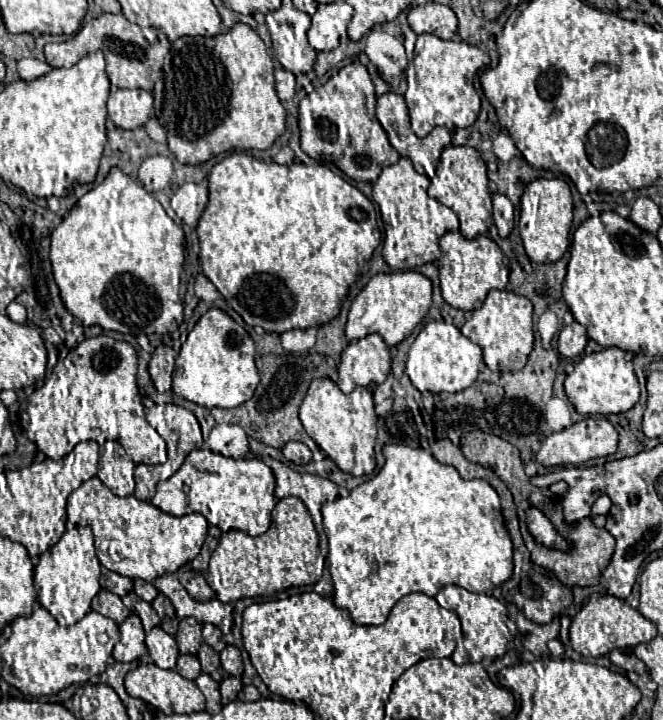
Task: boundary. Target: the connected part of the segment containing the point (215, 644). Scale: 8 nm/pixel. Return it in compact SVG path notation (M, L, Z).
M203 624L203 640L205 640L215 652L221 652L221 650L227 646L225 640L223 640L221 630L219 630L217 626L213 626L213 624Z

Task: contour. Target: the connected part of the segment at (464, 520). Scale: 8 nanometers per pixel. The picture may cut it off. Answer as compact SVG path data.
M405 444L383 448L385 466L377 476L359 484L345 498L323 506L327 532L327 565L333 578L333 604L345 608L355 624L383 624L397 600L411 592L435 596L443 586L457 584L469 592L491 592L513 570L513 544L503 524L501 502L489 482L463 480L453 466L441 464L429 450Z

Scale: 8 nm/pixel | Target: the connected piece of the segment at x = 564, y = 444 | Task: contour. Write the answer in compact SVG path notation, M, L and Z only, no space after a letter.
M587 416L581 422L575 422L569 428L547 436L541 444L541 450L535 454L535 460L545 468L549 468L549 466L569 466L569 464L575 466L575 464L587 462L591 458L609 456L615 450L617 450L617 430L613 428L613 424L607 418Z

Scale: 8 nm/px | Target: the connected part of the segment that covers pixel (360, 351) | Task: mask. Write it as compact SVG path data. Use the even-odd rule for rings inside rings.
M369 334L361 340L351 340L341 354L339 362L339 380L337 386L341 392L349 394L357 386L381 384L389 370L389 348L379 334Z

